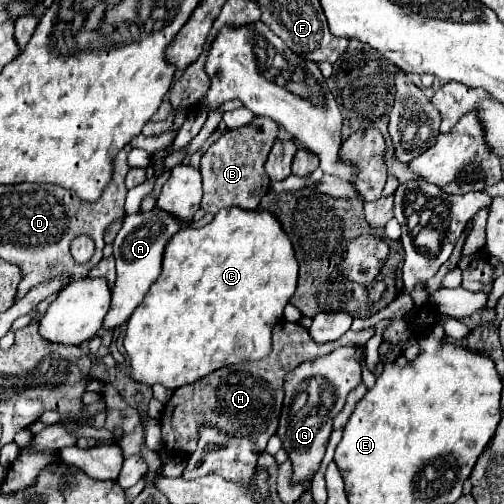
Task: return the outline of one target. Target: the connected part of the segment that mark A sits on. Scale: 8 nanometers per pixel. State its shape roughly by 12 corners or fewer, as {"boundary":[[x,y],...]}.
{"boundary":[[155,207],[127,215],[105,329],[129,319],[187,223]]}

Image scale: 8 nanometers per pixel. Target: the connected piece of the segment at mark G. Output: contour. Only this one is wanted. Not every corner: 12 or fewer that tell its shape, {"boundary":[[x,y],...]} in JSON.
{"boundary":[[363,347],[287,375],[279,437],[313,477],[331,421],[361,383]]}

